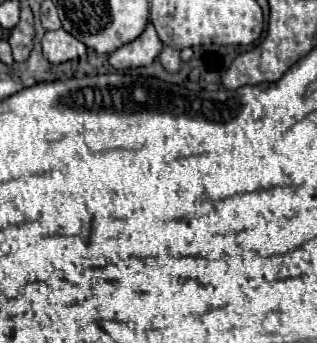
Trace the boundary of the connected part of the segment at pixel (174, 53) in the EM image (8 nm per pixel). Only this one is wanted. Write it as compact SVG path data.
M164 47L158 59L166 71L174 73L180 69L180 55L178 55L178 49L174 49L174 47Z

